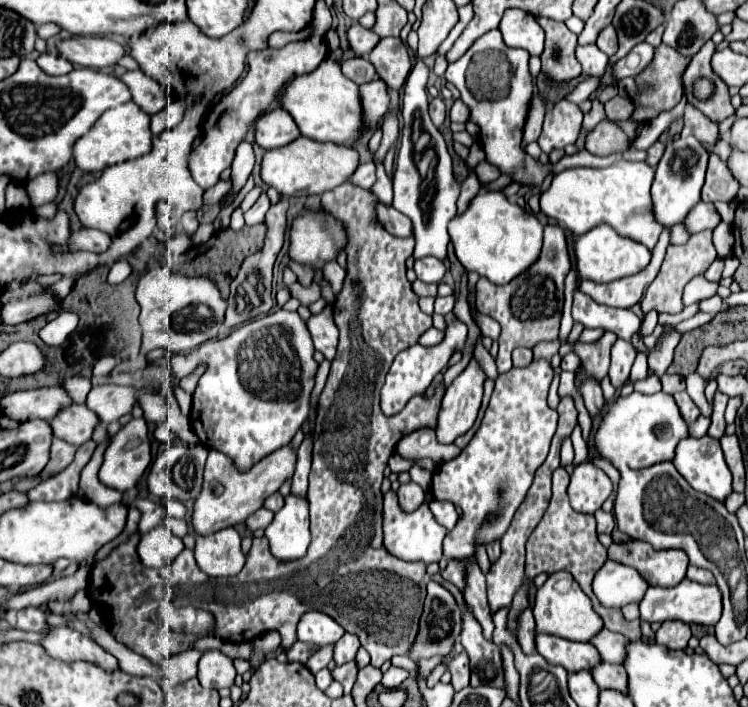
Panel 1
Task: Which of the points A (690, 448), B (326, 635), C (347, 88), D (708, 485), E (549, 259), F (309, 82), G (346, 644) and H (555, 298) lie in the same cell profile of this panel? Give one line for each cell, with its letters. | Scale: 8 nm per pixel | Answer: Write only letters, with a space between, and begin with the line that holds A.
A D
B
C F
E H
G

